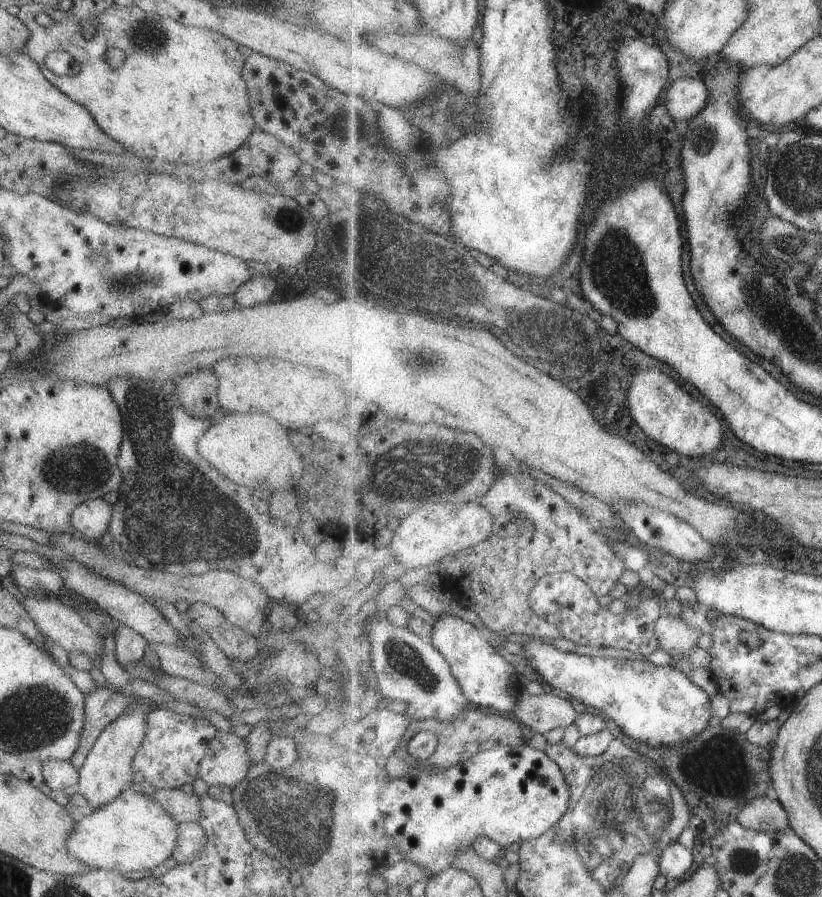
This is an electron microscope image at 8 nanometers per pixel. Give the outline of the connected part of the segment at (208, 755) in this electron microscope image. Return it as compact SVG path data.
M217 732L199 761L198 778L207 785L232 789L245 778L250 762L245 739L233 733Z

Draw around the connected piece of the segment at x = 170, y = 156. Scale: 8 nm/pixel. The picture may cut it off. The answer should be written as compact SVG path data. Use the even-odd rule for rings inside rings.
M39 3L19 5L15 16L29 30L27 42L23 44L23 53L37 64L46 80L67 98L83 106L103 134L119 142L123 150L141 156L141 159L177 163L213 161L239 148L255 128L249 110L247 86L241 76L244 57L235 42L223 34L201 27L189 27L173 18L115 3L95 16L95 34L91 39L83 38L83 30L79 28L77 18L51 6ZM38 12L47 14L53 24L39 26L35 22L35 14ZM111 47L119 48L125 56L119 68L111 68L103 60L105 52ZM51 51L67 51L73 60L79 62L79 72L75 76L53 74L44 64L45 56Z

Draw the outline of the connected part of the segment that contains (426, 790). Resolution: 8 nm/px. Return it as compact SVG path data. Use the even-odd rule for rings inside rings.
M526 744L518 747L498 746L481 751L441 774L427 774L424 771L389 780L381 790L379 801L383 826L389 838L386 845L397 848L405 856L403 860L425 868L431 877L453 867L457 850L461 852L471 848L477 838L487 836L503 848L509 848L511 844L522 844L544 835L565 816L570 806L571 788L562 767L551 760L545 751Z

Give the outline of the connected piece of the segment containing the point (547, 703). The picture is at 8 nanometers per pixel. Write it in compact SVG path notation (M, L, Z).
M527 691L519 694L514 717L529 726L535 733L545 735L553 728L569 728L578 717L575 706L553 694L531 695Z

